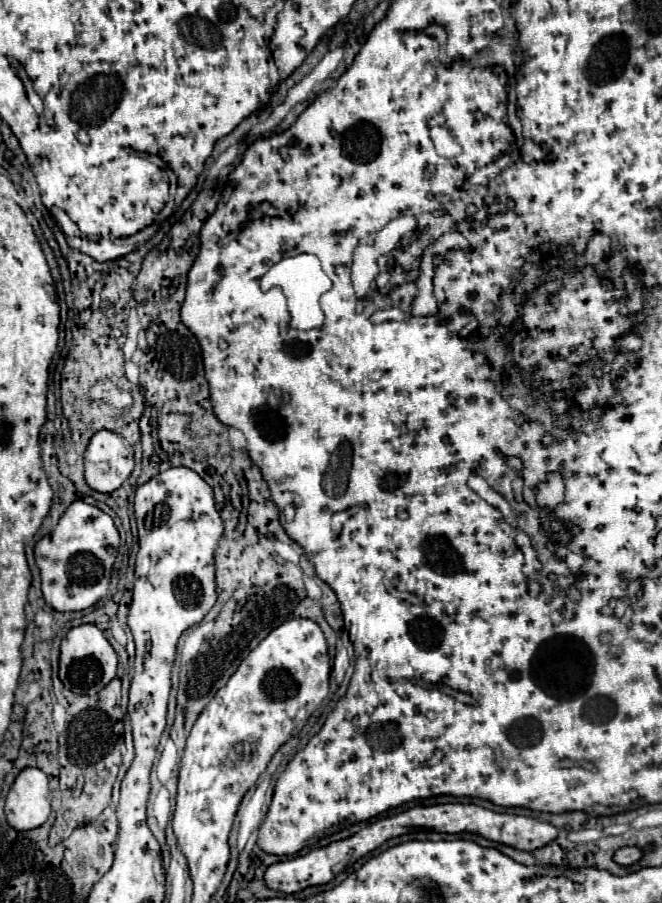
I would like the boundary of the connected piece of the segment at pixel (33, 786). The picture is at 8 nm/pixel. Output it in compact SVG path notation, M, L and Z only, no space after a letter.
M23 768L15 778L7 800L5 816L15 830L39 828L49 818L49 780L39 768Z

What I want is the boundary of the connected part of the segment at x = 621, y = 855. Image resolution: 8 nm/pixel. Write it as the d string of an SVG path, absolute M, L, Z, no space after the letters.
M627 846L627 848L619 848L619 852L615 852L613 860L619 864L619 866L633 866L641 860L641 852L639 848L635 846Z

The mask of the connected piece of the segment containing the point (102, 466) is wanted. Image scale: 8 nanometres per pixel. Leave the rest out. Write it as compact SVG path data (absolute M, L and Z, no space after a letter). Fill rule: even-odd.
M99 430L85 450L85 480L97 492L117 490L133 466L133 454L117 432Z

